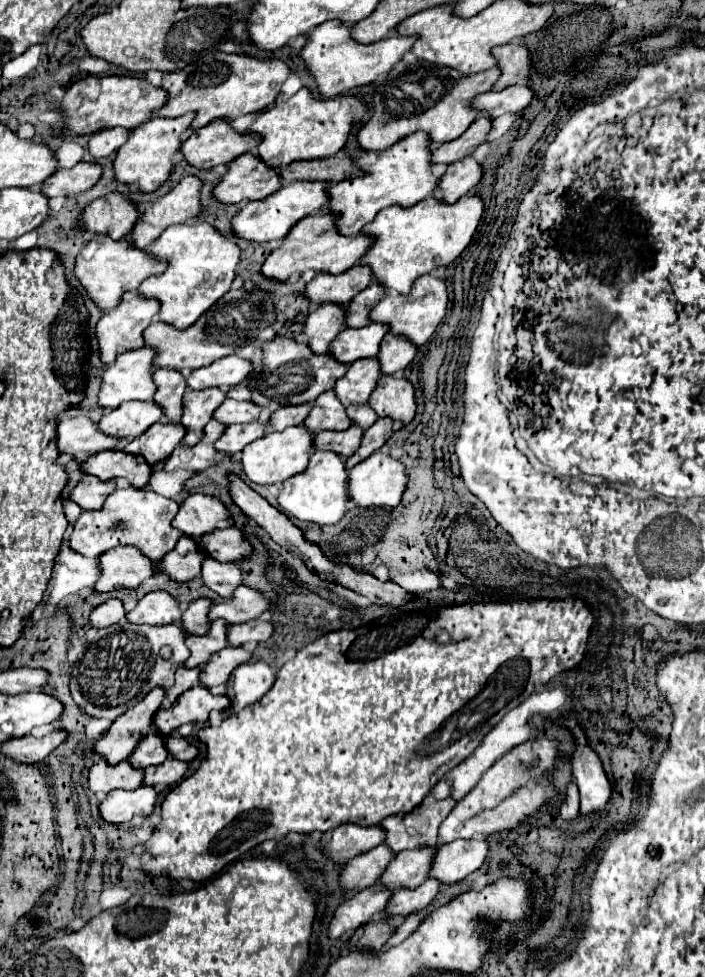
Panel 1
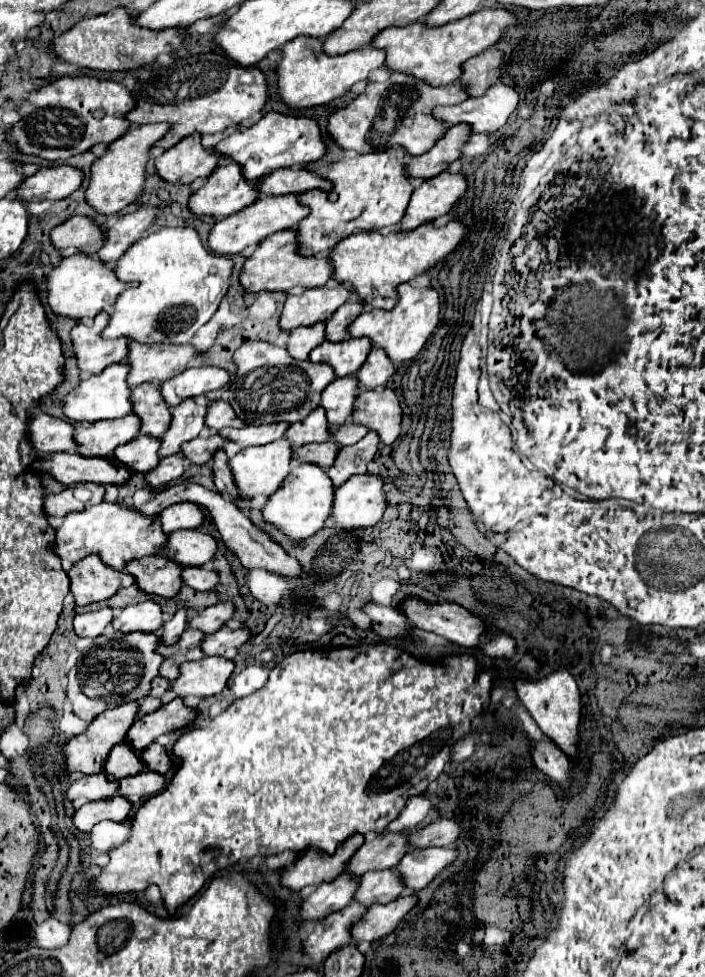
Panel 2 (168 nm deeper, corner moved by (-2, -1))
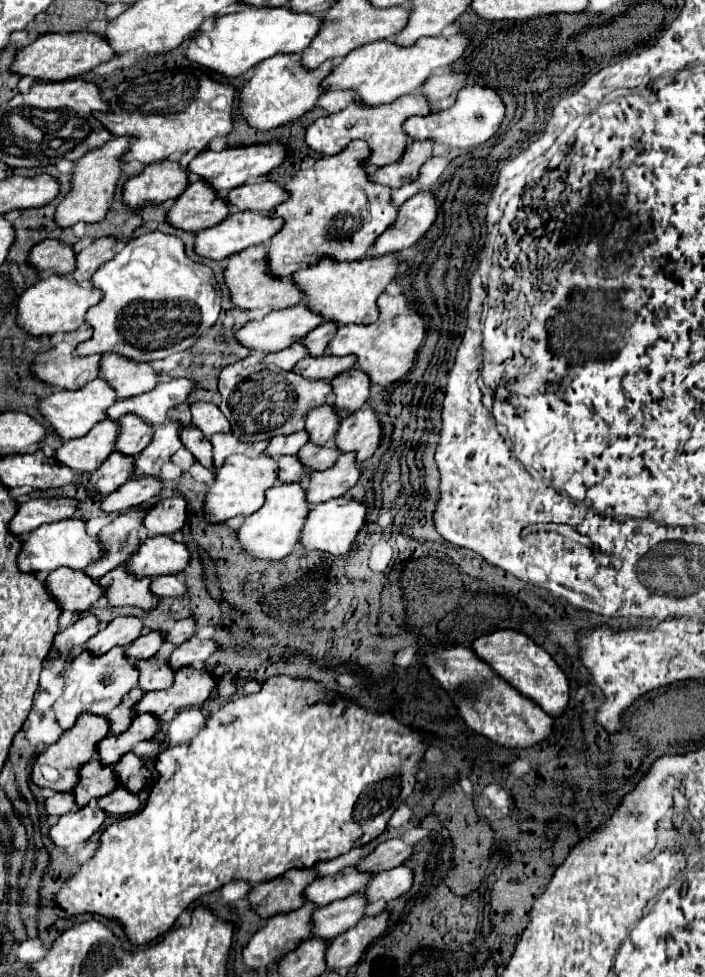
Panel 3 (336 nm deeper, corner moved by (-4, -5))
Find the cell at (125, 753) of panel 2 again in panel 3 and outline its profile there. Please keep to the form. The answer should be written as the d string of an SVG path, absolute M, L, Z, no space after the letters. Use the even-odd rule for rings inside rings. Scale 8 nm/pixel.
M90 759L80 767L80 783L74 787L72 795L78 807L86 807L90 799L112 793L118 787L112 767L102 767L98 759Z

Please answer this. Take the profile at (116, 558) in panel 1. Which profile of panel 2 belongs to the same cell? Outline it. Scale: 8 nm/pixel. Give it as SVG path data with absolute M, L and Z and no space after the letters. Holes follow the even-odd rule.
M88 555L86 559L74 563L74 567L68 571L68 577L76 605L104 601L112 597L120 587L130 587L134 583L130 573L106 567L100 555Z

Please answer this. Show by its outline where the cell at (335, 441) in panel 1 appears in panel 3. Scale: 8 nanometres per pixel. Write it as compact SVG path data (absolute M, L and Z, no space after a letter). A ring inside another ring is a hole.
M292 455L278 457L278 481L280 483L294 483L296 479L302 481L304 473L306 473L306 469L296 457L292 457Z

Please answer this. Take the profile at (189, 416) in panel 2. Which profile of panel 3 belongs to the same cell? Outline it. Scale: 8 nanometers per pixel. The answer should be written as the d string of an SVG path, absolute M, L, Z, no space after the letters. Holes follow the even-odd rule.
M170 419L164 423L164 427L156 429L152 443L134 457L134 479L142 479L142 475L158 477L160 467L170 461L170 457L182 447L182 441L178 437L180 429L184 425L178 423L178 419Z

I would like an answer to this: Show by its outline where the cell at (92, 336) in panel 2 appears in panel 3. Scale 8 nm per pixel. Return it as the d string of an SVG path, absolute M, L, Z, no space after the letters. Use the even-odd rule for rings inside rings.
M88 325L80 327L78 331L64 333L58 337L58 343L38 355L34 359L32 375L42 383L56 387L56 389L80 389L88 381L98 377L98 363L100 355L88 357L74 357L72 351L78 343L92 337L92 329Z

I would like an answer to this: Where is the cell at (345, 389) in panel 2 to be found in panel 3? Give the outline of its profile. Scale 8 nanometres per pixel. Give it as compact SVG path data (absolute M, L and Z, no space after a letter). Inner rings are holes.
M322 405L322 407L316 407L314 411L308 413L304 431L308 431L310 443L326 445L334 439L336 431L338 431L338 425L340 425L340 419L338 419L334 407L332 405Z

